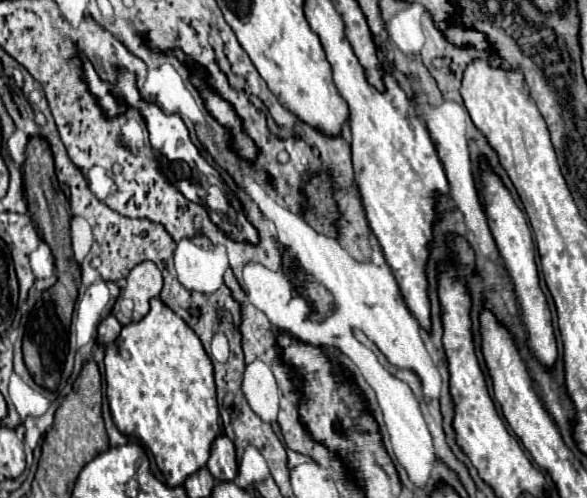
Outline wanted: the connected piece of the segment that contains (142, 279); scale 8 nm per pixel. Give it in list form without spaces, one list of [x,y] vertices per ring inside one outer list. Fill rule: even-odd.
[[[142,262],[128,274],[126,288],[120,292],[120,300],[130,298],[134,302],[132,316],[124,318],[122,312],[118,310],[118,302],[116,302],[114,310],[112,310],[112,314],[118,318],[118,322],[122,326],[126,326],[130,322],[140,322],[150,310],[150,300],[160,296],[160,290],[162,290],[160,270],[152,262]]]

